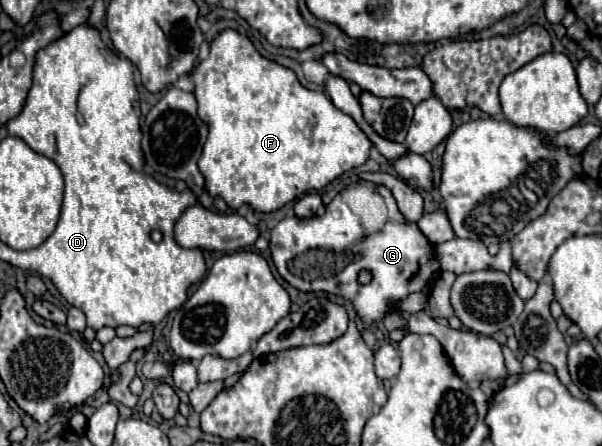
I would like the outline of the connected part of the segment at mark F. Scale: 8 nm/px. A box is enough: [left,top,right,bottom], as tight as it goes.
[188,29,372,213]

